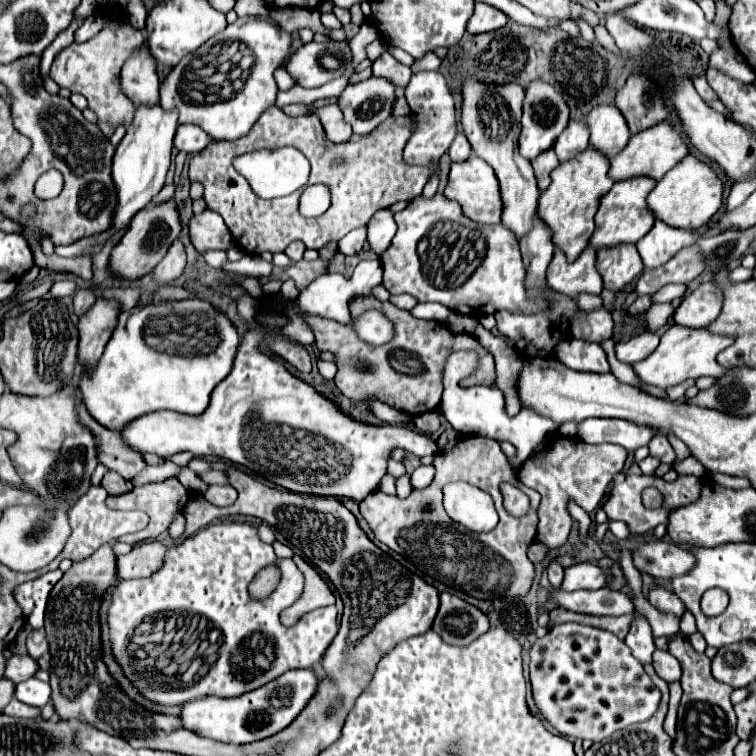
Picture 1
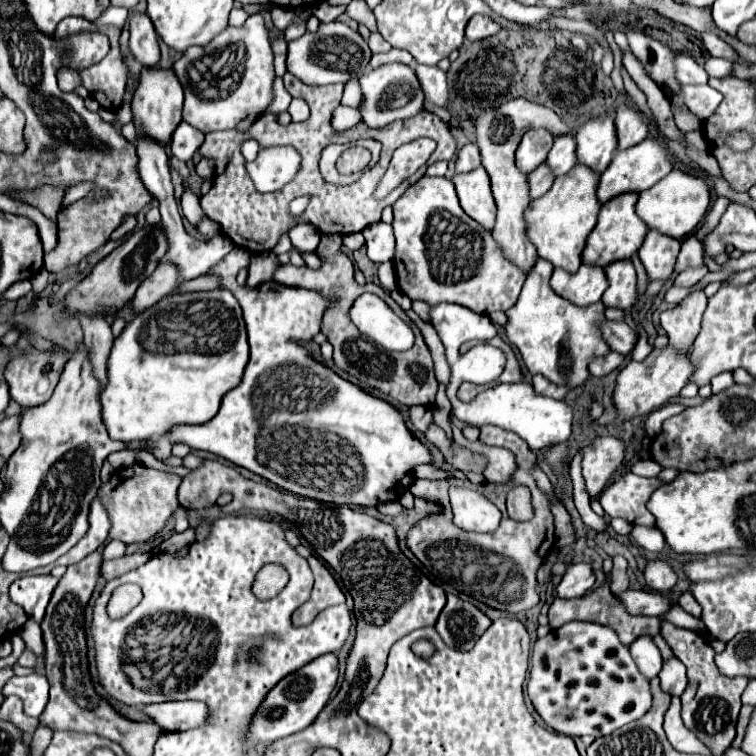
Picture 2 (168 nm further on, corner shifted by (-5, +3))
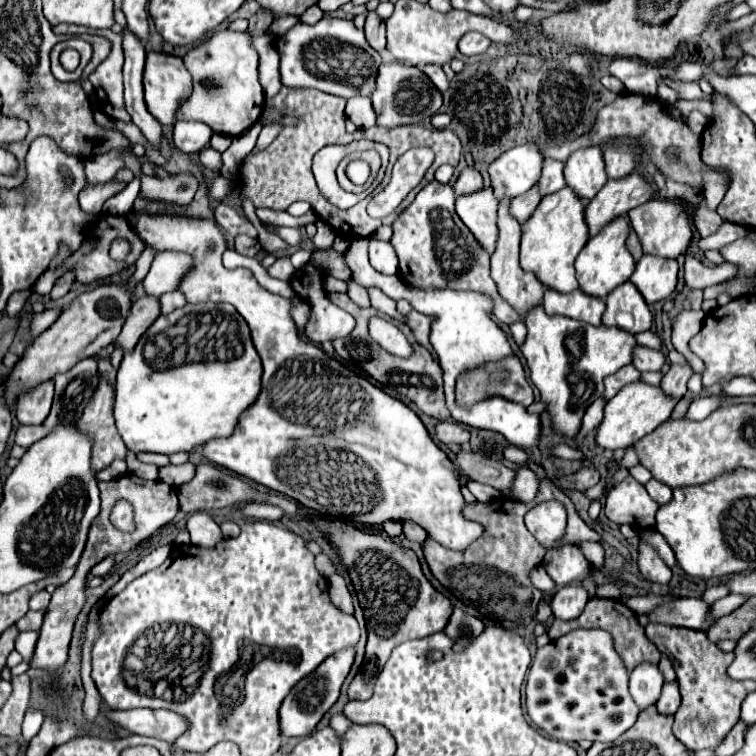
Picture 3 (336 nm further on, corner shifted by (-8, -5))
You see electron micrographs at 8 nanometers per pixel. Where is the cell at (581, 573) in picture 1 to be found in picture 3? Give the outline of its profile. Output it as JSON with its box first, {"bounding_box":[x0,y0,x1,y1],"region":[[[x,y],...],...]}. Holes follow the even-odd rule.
{"bounding_box":[550,586,588,620],"region":[[[564,586],[556,590],[550,608],[554,618],[572,620],[582,614],[586,602],[588,602],[588,592],[582,586]]]}

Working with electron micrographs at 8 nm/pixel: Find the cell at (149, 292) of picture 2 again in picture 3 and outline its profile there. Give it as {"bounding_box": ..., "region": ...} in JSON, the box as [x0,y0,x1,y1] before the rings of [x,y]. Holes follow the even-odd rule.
{"bounding_box":[114,296,160,352],"region":[[[142,296],[132,304],[132,310],[124,322],[122,332],[114,340],[114,346],[120,348],[122,352],[132,352],[140,336],[152,326],[152,322],[160,316],[160,306],[158,298],[154,296]]]}

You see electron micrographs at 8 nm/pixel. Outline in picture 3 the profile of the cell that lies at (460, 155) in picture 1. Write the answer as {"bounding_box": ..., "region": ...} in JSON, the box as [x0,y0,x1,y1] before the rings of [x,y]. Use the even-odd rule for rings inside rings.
{"bounding_box":[454,166,482,198],"region":[[[468,166],[468,168],[458,176],[458,180],[456,180],[456,184],[454,184],[454,194],[456,194],[456,198],[458,198],[458,196],[464,196],[464,194],[472,194],[472,192],[476,192],[476,190],[480,190],[480,188],[482,188],[482,176],[480,176],[480,172],[478,172],[476,168]]]}

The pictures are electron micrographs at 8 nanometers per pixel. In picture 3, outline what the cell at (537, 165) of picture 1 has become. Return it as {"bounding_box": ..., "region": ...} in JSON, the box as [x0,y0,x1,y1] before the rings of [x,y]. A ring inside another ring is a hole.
{"bounding_box":[510,186,540,224],"region":[[[532,186],[532,190],[528,190],[528,194],[522,194],[518,198],[512,198],[510,202],[510,214],[520,222],[524,224],[532,212],[536,210],[536,206],[540,204],[540,194],[538,194],[538,186]]]}

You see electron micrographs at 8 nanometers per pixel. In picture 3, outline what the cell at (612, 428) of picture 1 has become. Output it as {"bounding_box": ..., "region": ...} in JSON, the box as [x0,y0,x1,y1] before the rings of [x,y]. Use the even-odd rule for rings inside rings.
{"bounding_box":[688,394,730,420],"region":[[[718,394],[718,396],[704,396],[704,398],[696,398],[688,410],[688,418],[692,420],[704,420],[706,416],[710,416],[716,408],[720,408],[720,404],[730,398],[730,396],[724,396],[724,394]]]}

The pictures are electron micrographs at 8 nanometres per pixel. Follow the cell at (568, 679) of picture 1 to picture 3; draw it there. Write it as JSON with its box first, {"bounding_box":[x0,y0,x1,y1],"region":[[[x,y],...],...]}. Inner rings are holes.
{"bounding_box":[526,630,638,742],"region":[[[572,630],[568,632],[566,636],[558,638],[558,640],[552,640],[550,644],[542,646],[536,650],[536,656],[534,656],[534,662],[530,666],[530,672],[528,672],[528,682],[526,682],[526,710],[528,710],[528,716],[532,718],[532,722],[546,732],[546,736],[554,738],[554,740],[562,740],[562,742],[578,742],[578,740],[590,740],[590,742],[612,742],[616,740],[620,734],[624,734],[638,718],[638,706],[634,704],[630,692],[628,692],[628,670],[624,668],[624,662],[620,660],[620,656],[616,654],[614,650],[614,644],[612,644],[612,636],[604,630]]]}

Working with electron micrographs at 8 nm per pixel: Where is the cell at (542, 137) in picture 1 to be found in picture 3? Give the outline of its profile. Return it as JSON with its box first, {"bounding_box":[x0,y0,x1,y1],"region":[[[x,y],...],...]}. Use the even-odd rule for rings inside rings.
{"bounding_box":[488,144,544,200],"region":[[[534,144],[514,146],[504,152],[488,166],[494,196],[498,200],[512,200],[528,192],[540,180],[542,162],[544,158]]]}

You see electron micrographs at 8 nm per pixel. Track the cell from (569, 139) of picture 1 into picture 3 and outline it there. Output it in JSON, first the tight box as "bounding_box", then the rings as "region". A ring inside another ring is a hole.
{"bounding_box":[538,158,566,196],"region":[[[552,158],[544,160],[542,166],[542,176],[538,180],[538,188],[540,188],[540,196],[548,196],[552,192],[558,192],[566,186],[564,182],[564,164]]]}

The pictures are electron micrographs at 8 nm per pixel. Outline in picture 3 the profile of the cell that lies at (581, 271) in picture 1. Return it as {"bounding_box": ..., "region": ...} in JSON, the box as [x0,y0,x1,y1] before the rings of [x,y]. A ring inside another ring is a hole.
{"bounding_box":[544,290,606,326],"region":[[[556,290],[544,292],[544,312],[548,316],[568,316],[592,326],[600,326],[604,308],[606,306],[600,298],[592,298],[580,290],[574,290],[572,294],[560,294]]]}

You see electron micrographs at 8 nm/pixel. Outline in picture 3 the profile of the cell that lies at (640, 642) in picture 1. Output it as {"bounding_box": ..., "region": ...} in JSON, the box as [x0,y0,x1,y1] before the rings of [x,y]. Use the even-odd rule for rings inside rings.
{"bounding_box":[630,662,664,710],"region":[[[648,662],[640,664],[630,674],[630,694],[636,702],[636,706],[640,706],[640,710],[654,706],[660,698],[662,684],[664,684],[664,678],[656,664],[648,664]]]}

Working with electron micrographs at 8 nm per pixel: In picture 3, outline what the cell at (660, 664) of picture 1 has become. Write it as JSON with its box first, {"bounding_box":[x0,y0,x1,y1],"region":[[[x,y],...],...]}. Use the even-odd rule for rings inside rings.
{"bounding_box":[656,682,680,714],"region":[[[668,682],[662,688],[662,696],[656,702],[656,708],[660,714],[674,714],[680,706],[680,690],[678,690],[678,682]]]}

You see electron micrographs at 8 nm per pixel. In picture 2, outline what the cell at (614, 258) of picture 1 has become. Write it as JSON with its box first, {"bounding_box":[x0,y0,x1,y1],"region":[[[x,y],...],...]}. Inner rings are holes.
{"bounding_box":[601,258,637,310],"region":[[[631,258],[611,262],[609,266],[605,266],[605,274],[609,280],[609,288],[605,290],[605,294],[601,298],[603,304],[617,306],[621,310],[633,306],[637,300],[637,292],[635,292],[637,276],[635,276],[635,268],[633,268]]]}

